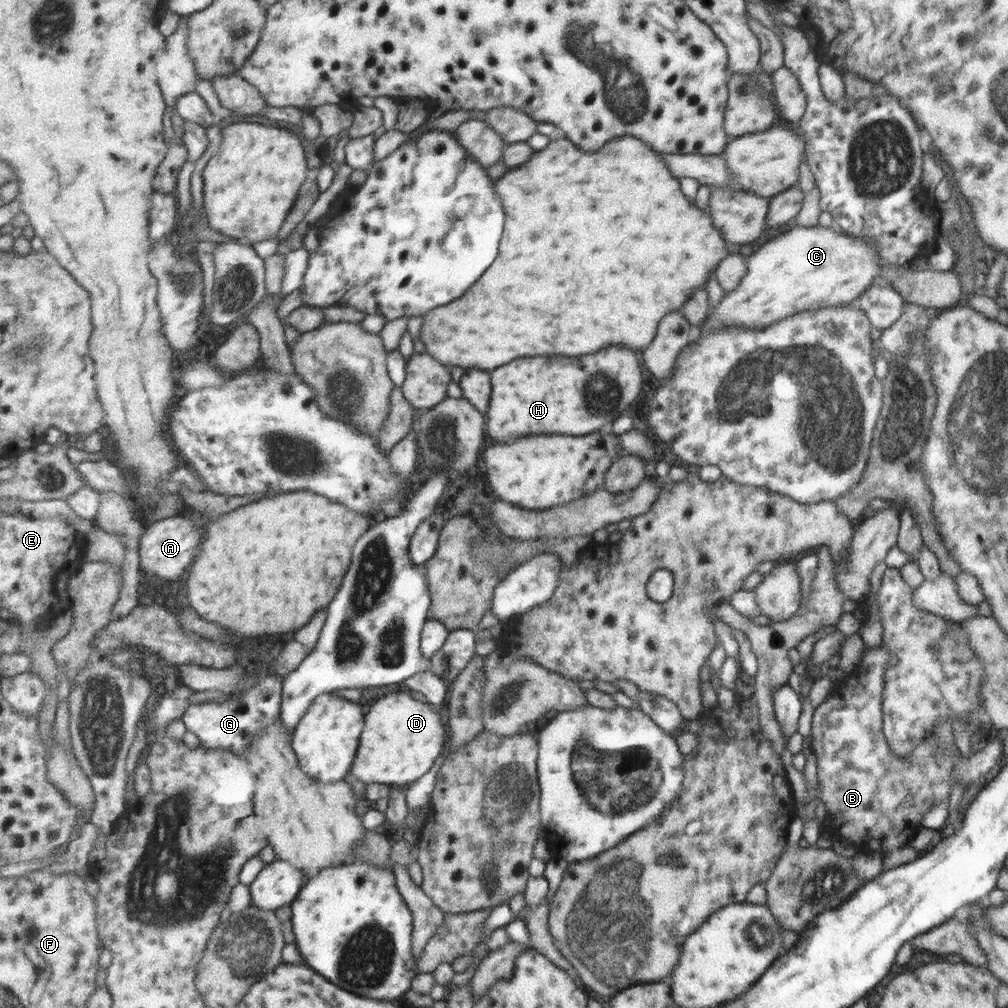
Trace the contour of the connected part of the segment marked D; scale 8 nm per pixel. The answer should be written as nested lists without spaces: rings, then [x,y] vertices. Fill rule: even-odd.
[[[412,692],[389,694],[371,705],[350,772],[363,784],[410,786],[426,777],[442,756],[450,733],[448,725],[445,707],[425,703]]]

